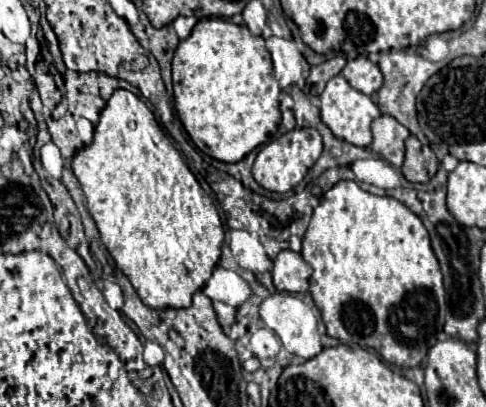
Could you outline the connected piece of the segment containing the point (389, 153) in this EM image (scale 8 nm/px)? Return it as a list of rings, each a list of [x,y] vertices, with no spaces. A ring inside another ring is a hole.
[[[387,114],[375,118],[371,130],[373,130],[371,150],[381,154],[393,166],[401,166],[405,158],[405,140],[409,136],[409,130]]]

